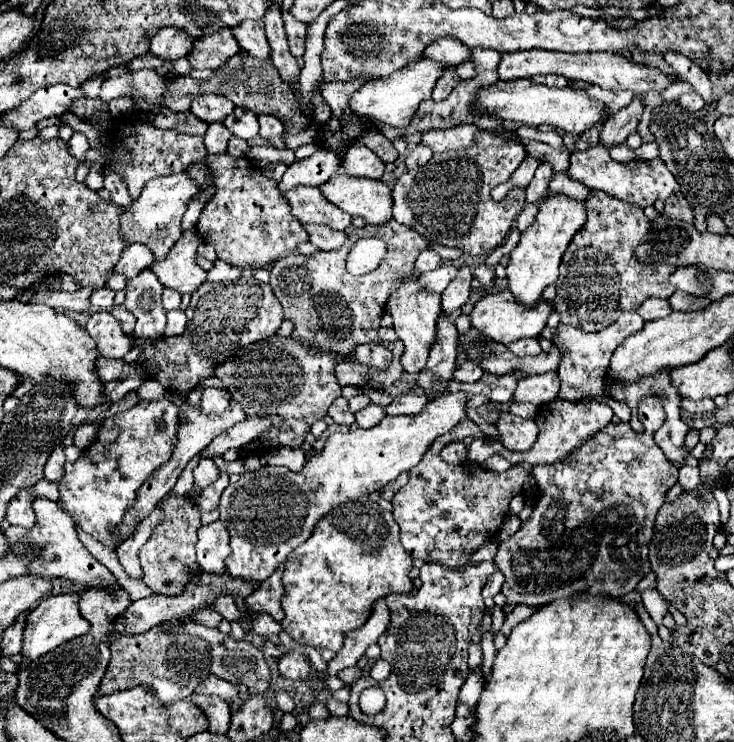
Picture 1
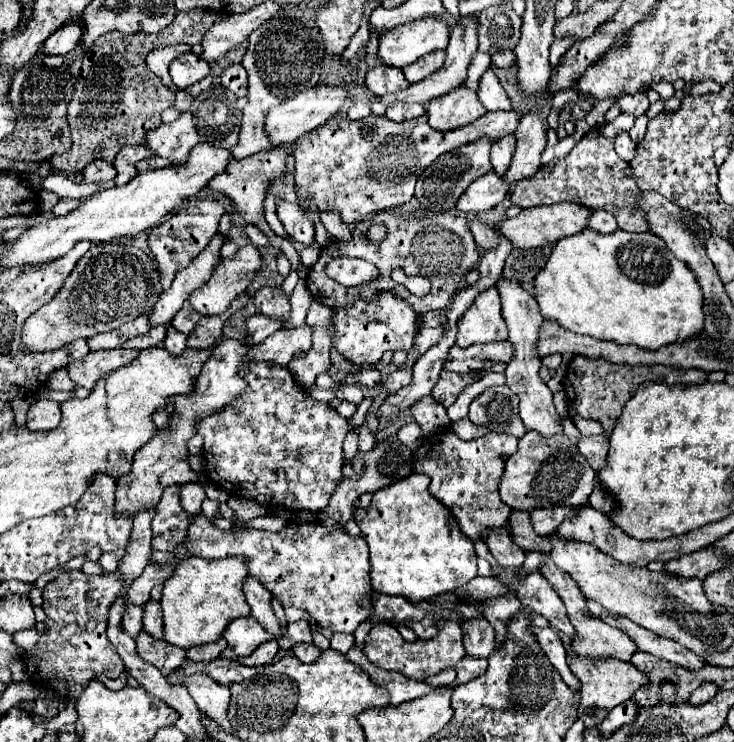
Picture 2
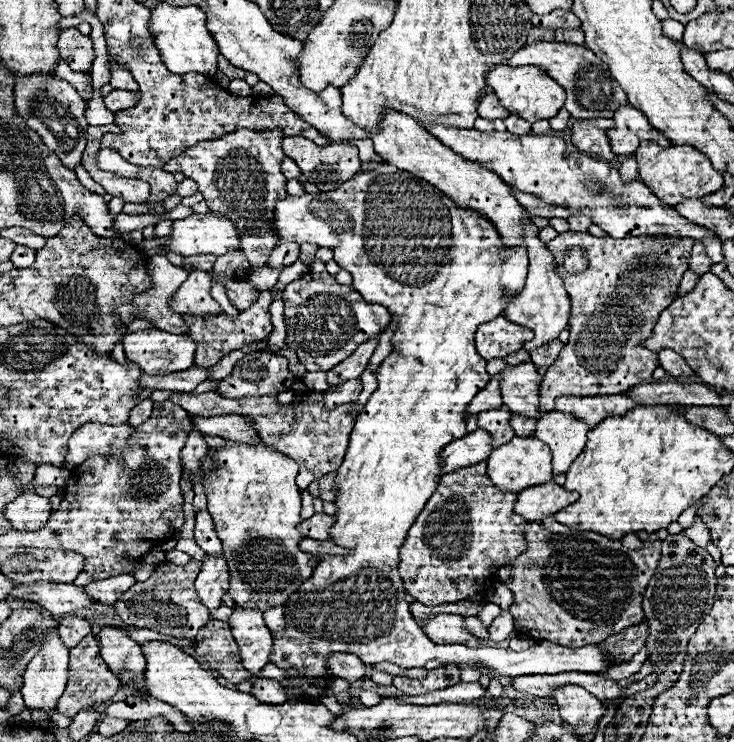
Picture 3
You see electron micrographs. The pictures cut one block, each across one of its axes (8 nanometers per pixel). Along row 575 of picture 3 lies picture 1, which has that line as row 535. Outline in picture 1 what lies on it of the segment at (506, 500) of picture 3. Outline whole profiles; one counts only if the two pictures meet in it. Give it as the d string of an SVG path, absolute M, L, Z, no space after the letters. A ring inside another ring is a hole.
M438 436L420 460L420 464L410 470L408 484L400 488L392 498L392 514L400 526L400 542L410 556L424 562L460 566L470 560L470 556L492 536L492 532L500 530L502 522L510 516L510 500L518 492L522 492L522 484L528 474L520 466L512 466L506 472L492 472L476 462L452 466L440 458L440 446L442 442Z

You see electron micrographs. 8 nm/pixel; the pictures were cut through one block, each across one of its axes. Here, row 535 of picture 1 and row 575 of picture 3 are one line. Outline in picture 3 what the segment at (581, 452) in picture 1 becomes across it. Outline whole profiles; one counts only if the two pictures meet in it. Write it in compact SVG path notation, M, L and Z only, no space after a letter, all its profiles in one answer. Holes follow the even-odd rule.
M550 516L548 520L528 522L526 532L526 552L512 560L514 574L506 586L514 594L514 604L510 614L518 632L530 634L534 640L550 640L564 644L566 648L580 648L588 644L598 644L608 636L638 624L644 620L642 598L644 590L654 576L654 570L660 562L660 542L654 542L650 548L630 550L622 546L622 540L612 540L608 536L568 528Z

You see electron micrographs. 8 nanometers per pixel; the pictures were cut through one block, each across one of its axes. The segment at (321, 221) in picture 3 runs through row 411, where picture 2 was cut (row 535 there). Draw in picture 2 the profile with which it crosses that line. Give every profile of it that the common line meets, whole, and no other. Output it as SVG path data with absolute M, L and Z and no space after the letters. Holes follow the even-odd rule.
M412 472L412 476L376 490L372 504L354 512L354 520L360 526L362 536L370 548L370 582L376 592L406 596L408 600L418 602L438 594L454 592L456 588L476 578L474 542L462 534L456 516L452 516L452 512L448 512L448 508L428 492L428 484L428 476Z

